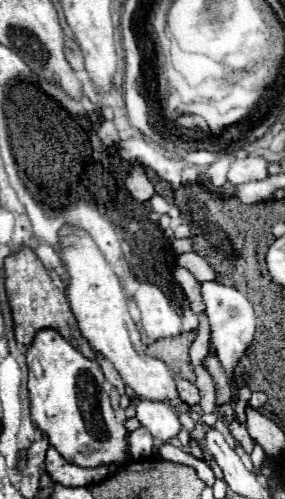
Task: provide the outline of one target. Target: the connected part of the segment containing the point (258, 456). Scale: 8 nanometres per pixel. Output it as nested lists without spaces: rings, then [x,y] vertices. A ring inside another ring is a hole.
[[[254,444],[254,452],[252,452],[252,464],[254,464],[254,474],[256,476],[260,476],[260,470],[262,470],[262,466],[264,466],[264,460],[266,460],[266,454],[264,454],[264,450],[258,446],[258,444]]]

